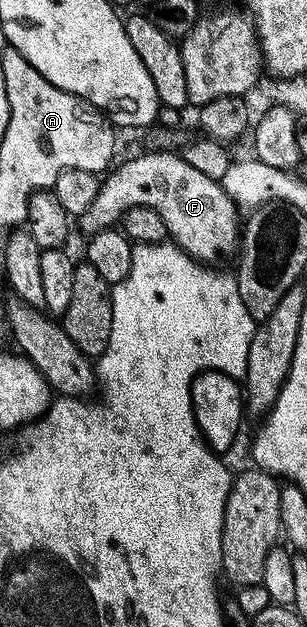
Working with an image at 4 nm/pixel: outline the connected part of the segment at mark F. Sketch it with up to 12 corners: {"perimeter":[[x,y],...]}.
{"perimeter":[[171,150],[116,163],[77,224],[150,210],[192,260],[236,251],[241,212]]}

